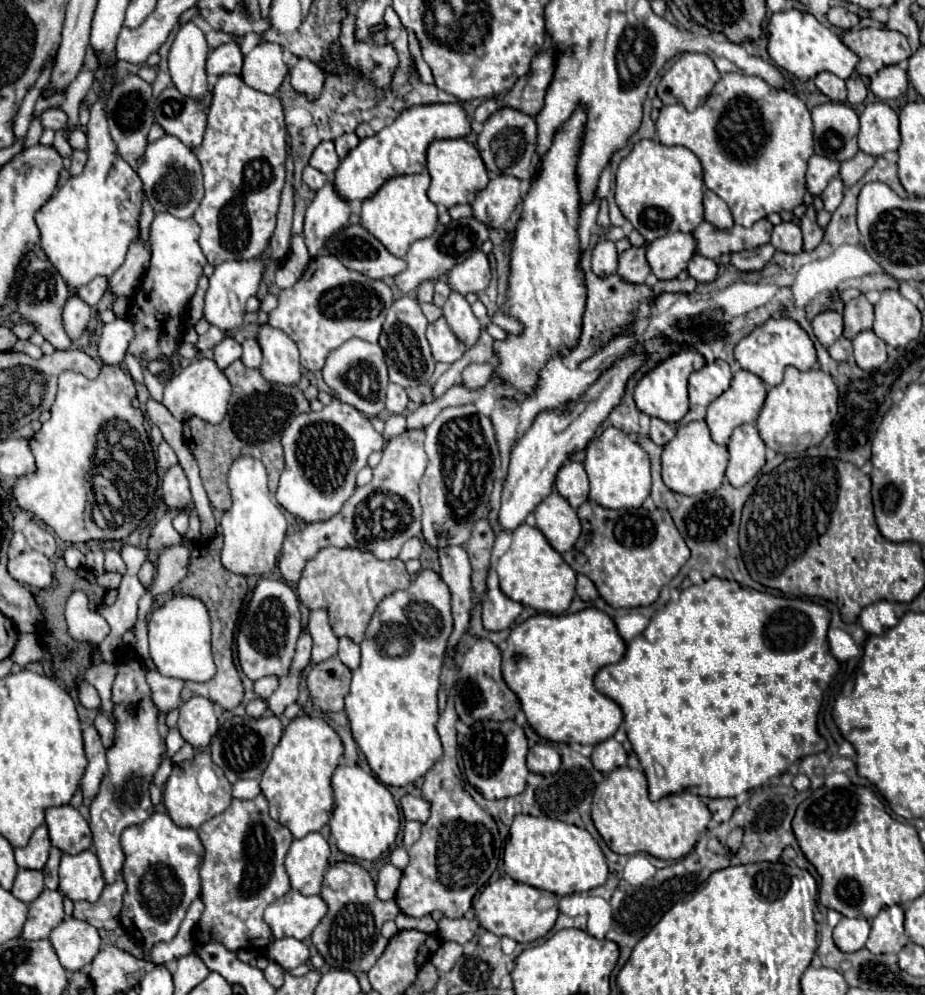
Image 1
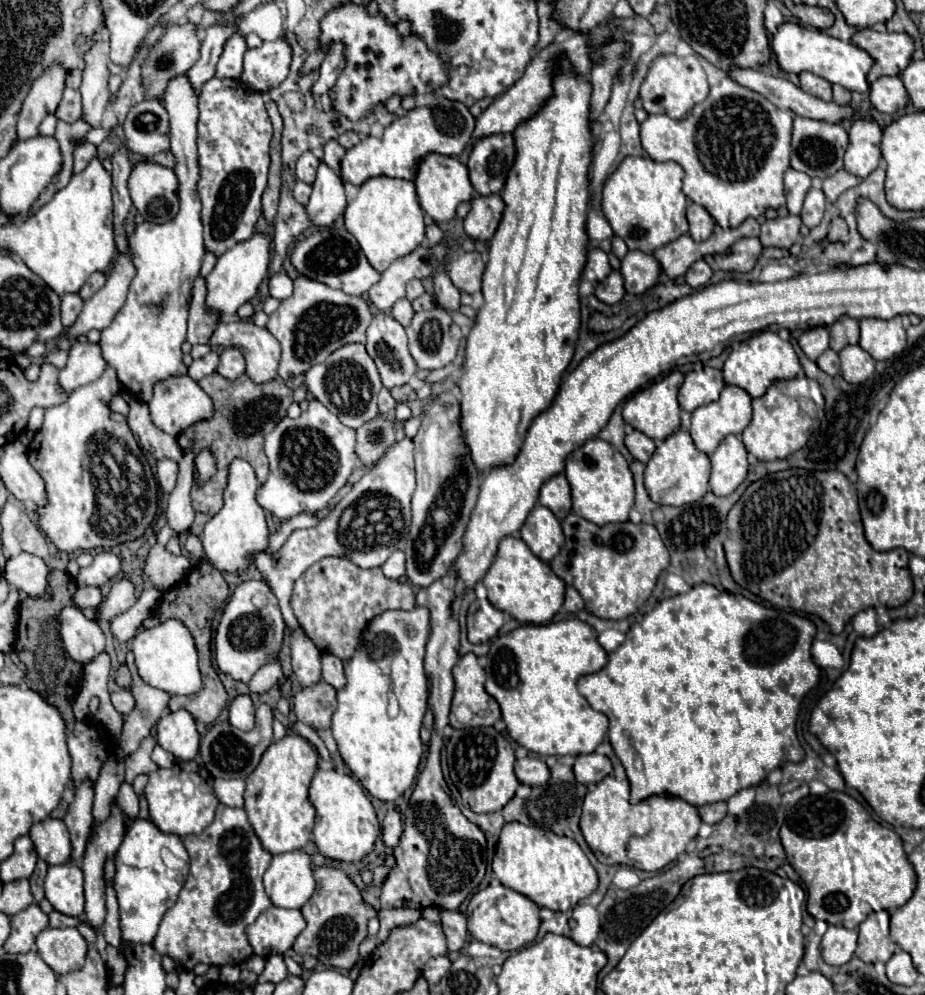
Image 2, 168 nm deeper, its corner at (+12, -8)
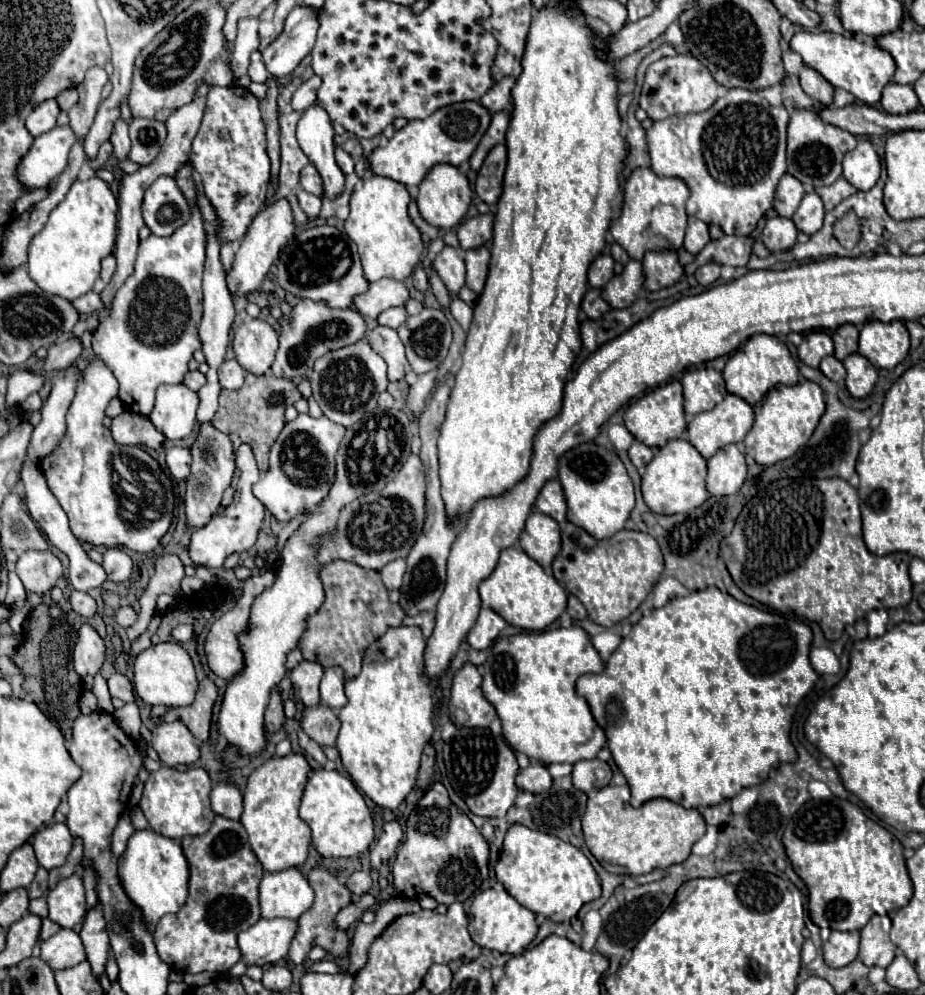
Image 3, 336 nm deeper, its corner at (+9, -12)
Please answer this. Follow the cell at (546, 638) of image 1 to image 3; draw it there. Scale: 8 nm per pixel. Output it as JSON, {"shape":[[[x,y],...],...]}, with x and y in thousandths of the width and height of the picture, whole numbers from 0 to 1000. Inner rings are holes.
{"shape":[[[617,629],[539,641],[531,649],[531,657],[522,671],[522,697],[535,710],[544,730],[544,740],[557,756],[565,756],[570,758],[570,762],[585,764],[591,770],[598,766],[622,768],[632,762],[643,762],[645,756],[652,752],[654,736],[641,724],[635,706],[622,695],[622,685],[626,679],[645,677],[652,673],[652,665],[630,631]]]}

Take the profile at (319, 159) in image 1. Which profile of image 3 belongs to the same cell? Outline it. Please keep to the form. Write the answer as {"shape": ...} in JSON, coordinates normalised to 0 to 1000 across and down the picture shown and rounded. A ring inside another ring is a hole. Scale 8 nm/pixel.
{"shape":[[[332,165],[325,173],[325,189],[341,195],[341,197],[349,197],[349,181],[343,173],[343,169],[338,165]]]}

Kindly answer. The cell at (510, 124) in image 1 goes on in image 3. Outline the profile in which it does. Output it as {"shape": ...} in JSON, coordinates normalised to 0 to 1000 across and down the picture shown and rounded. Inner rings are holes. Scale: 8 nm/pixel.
{"shape":[[[537,145],[529,153],[529,157],[524,159],[524,163],[516,175],[514,193],[529,207],[535,207],[542,197],[546,165],[548,165],[548,149],[546,149],[546,145]]]}

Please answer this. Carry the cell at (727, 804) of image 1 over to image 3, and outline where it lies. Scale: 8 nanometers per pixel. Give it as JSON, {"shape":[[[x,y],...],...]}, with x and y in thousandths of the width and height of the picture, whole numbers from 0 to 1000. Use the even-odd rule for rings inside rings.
{"shape":[[[784,804],[779,808],[764,810],[758,814],[758,818],[760,818],[762,826],[769,830],[784,830],[790,824],[790,806]]]}

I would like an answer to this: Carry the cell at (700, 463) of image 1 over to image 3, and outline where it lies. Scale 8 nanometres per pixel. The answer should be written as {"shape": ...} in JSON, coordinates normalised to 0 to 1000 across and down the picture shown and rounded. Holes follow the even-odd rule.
{"shape":[[[723,442],[712,454],[708,454],[706,462],[699,466],[699,472],[693,482],[693,494],[697,507],[708,517],[734,517],[734,515],[747,515],[756,507],[760,507],[766,501],[766,494],[762,490],[762,478],[764,478],[764,464],[762,460],[745,446],[745,442]]]}

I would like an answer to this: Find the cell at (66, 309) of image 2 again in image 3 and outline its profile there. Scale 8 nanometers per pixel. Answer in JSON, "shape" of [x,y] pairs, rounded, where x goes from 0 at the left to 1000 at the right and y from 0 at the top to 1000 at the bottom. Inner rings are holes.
{"shape":[[[94,293],[92,297],[79,302],[79,308],[85,312],[85,314],[105,314],[107,310],[111,310],[111,304],[109,304],[109,297],[105,293]]]}

